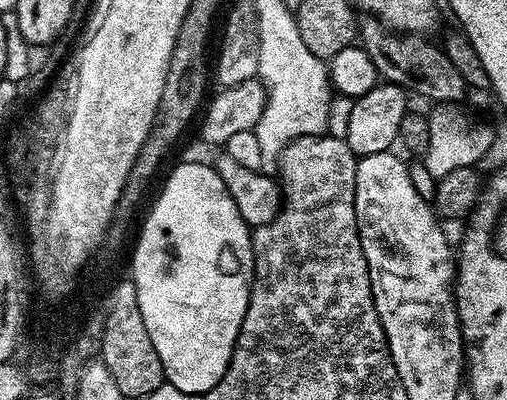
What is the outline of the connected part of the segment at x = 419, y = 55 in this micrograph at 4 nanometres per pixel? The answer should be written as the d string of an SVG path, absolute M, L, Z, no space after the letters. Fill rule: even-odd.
M362 17L357 20L361 46L370 55L375 69L385 82L415 91L426 99L435 99L438 105L454 105L458 98L468 91L466 82L456 73L456 65L448 61L445 51L437 42L429 43L429 38L420 35L395 33L382 24L379 19ZM362 39L362 40L361 40Z

